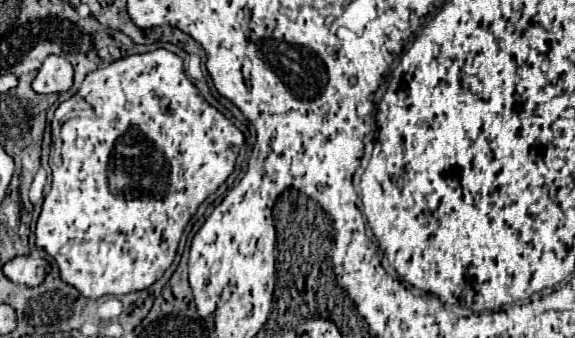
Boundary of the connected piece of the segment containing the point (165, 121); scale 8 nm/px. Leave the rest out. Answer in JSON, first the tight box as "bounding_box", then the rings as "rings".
{"bounding_box":[36,49,244,299],"rings":[[[156,49],[150,53],[136,53],[122,59],[112,61],[104,69],[96,69],[86,75],[82,87],[76,95],[62,101],[52,119],[52,189],[44,197],[42,213],[36,223],[36,245],[42,247],[48,255],[54,257],[60,269],[60,279],[72,287],[76,287],[88,299],[100,299],[104,295],[126,295],[132,291],[144,291],[152,283],[156,283],[164,271],[172,265],[178,249],[180,237],[198,205],[212,195],[234,171],[234,161],[238,157],[240,147],[244,145],[244,135],[236,129],[218,109],[208,105],[196,85],[186,77],[182,59],[168,49]]]}

